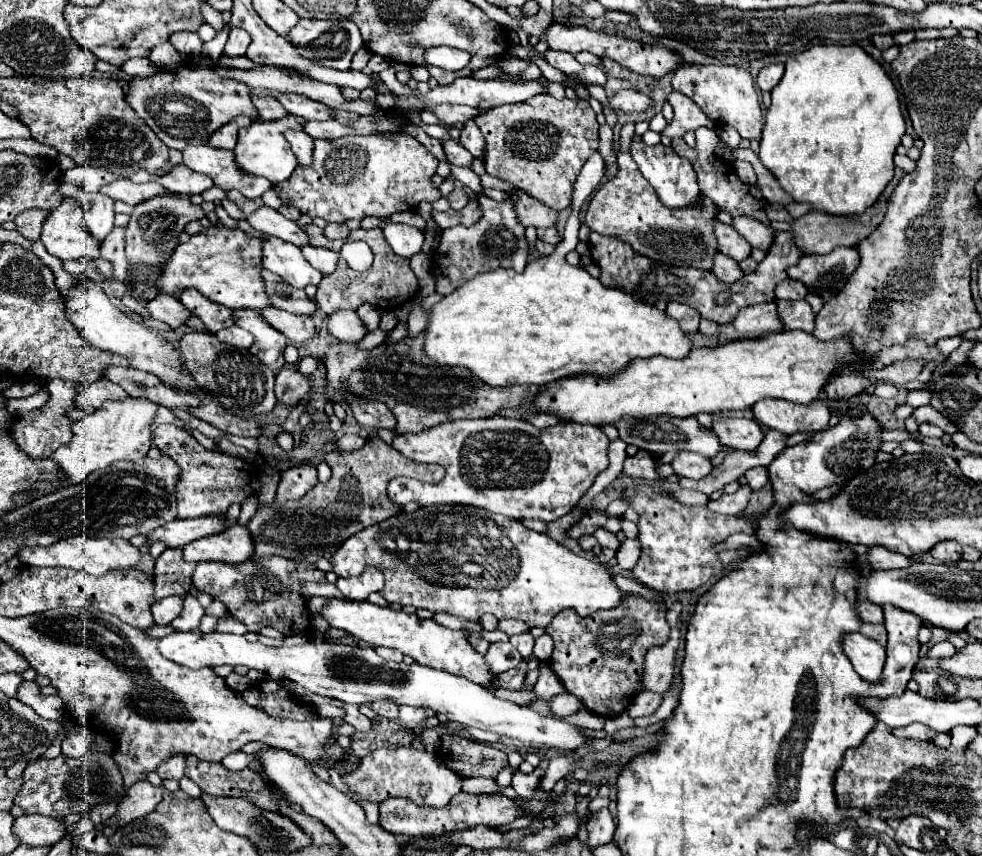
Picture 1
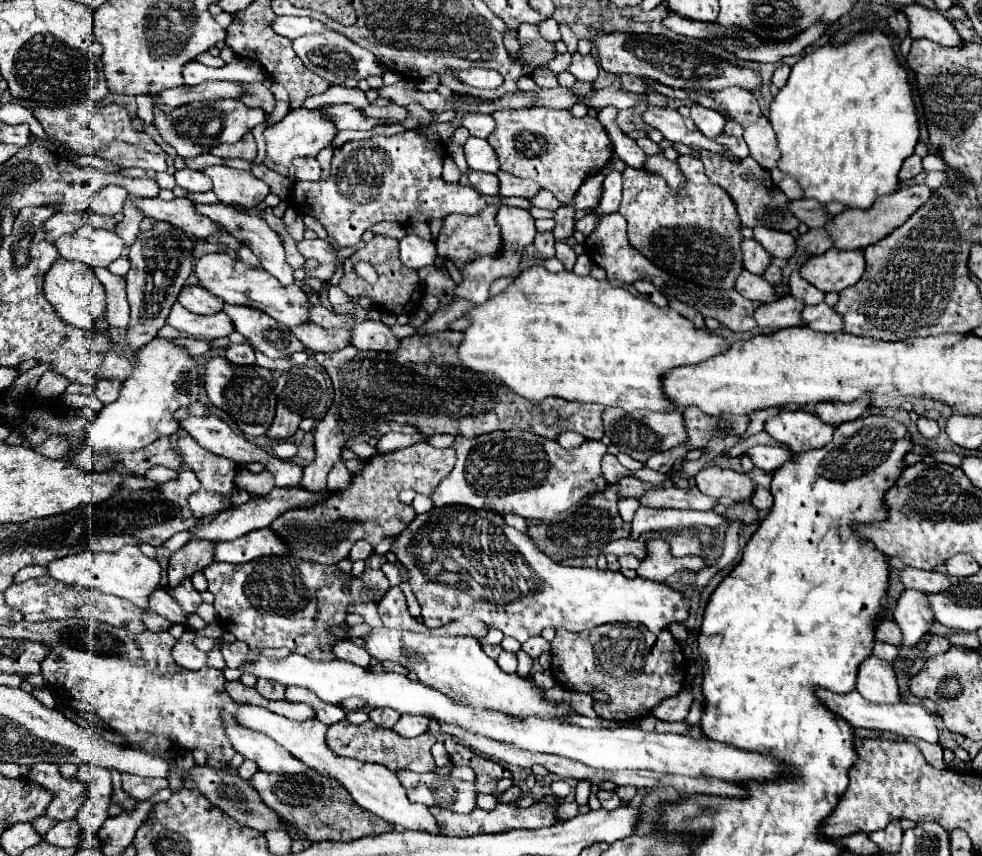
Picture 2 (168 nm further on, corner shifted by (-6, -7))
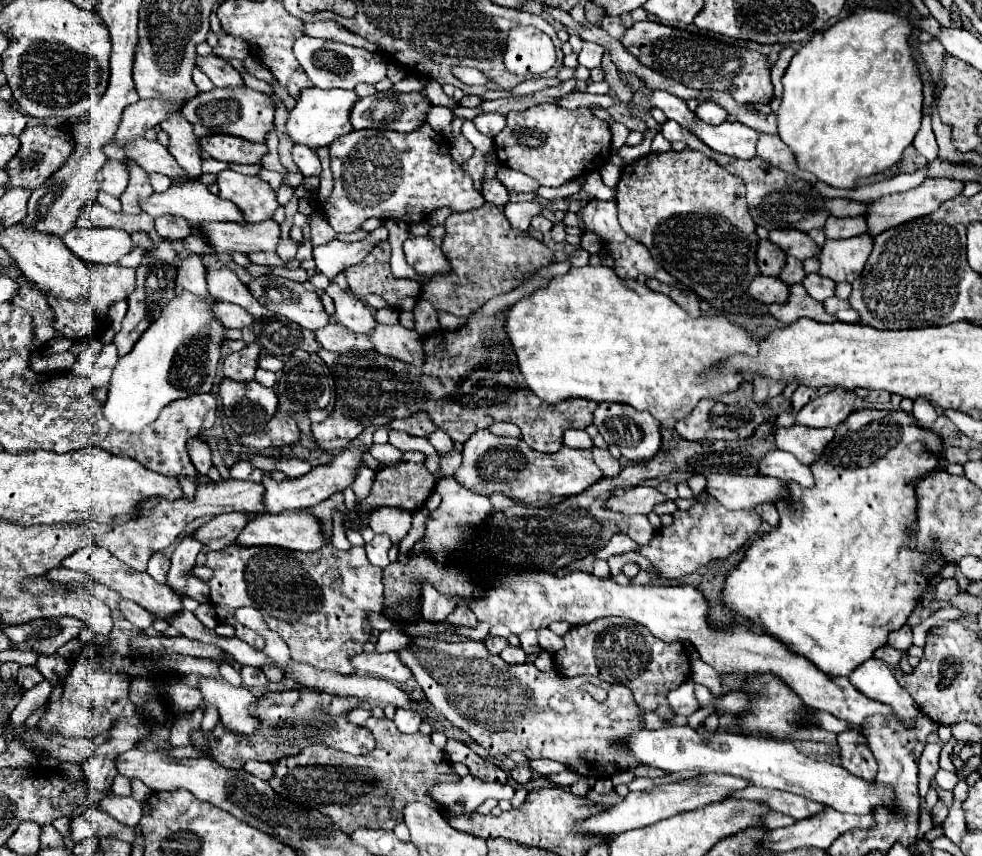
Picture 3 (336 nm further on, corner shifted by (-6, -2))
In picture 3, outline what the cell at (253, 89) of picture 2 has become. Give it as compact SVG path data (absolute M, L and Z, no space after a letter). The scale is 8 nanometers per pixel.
M197 56L197 66L209 76L209 80L217 86L217 88L239 88L245 86L243 78L239 76L239 72L223 58L219 56Z

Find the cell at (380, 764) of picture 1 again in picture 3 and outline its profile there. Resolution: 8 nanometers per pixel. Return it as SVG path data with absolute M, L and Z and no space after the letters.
M467 774L459 782L433 782L427 788L427 794L437 802L437 806L453 814L471 814L487 798L511 800L515 788L511 784L489 784Z

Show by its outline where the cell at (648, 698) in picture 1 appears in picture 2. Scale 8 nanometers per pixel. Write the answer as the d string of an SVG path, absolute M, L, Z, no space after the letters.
M685 687L683 693L669 697L669 699L663 699L653 709L653 715L661 721L685 721L691 703L693 703L693 693L691 693L689 687Z

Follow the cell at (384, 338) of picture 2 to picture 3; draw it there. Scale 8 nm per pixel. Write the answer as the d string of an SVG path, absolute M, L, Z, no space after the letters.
M377 324L367 338L373 344L373 350L379 354L413 364L421 362L421 336L415 330L407 330L401 324Z

